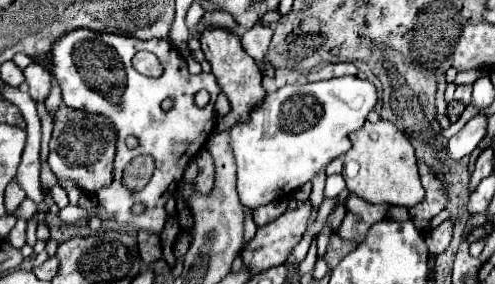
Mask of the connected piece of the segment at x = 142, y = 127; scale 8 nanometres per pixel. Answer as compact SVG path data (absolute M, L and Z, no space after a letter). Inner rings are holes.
M73 29L73 33L61 37L61 41L53 45L53 59L49 63L53 63L49 71L57 79L57 85L61 87L65 105L109 117L119 133L115 171L113 171L115 177L109 187L97 191L97 203L107 213L111 213L111 217L117 223L131 223L137 229L149 233L161 233L167 219L165 203L169 195L177 189L185 165L197 155L197 151L203 149L205 141L213 133L215 127L213 103L221 93L217 79L211 73L209 75L199 73L203 77L193 77L187 71L187 63L179 53L179 49L163 39L141 41L135 37L121 37L113 33L93 33L91 29ZM141 49L151 51L153 55L157 55L161 63L165 63L165 73L159 79L137 77L141 73L135 71L131 59ZM201 89L207 89L211 95L209 105L203 109L199 109L193 101L195 93ZM167 97L175 99L171 111L161 109L161 103ZM129 135L135 135L141 141L137 149L129 149L125 145L125 139ZM137 155L151 155L155 159L155 173L143 191L133 193L121 183L121 175L125 165ZM135 203L145 205L145 211L141 215L133 215L131 209Z

